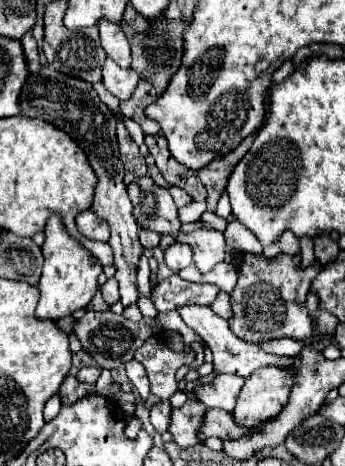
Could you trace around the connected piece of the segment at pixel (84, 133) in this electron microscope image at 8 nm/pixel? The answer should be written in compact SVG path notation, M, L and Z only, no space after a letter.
M50 65L42 67L38 73L30 73L26 83L22 85L20 91L20 113L26 117L38 117L44 119L46 123L56 125L58 129L66 131L86 153L98 183L94 189L94 203L92 211L106 219L112 237L110 245L114 249L114 265L116 265L116 281L120 285L120 295L122 295L122 305L130 307L138 303L138 285L136 285L136 265L142 255L142 245L140 245L140 227L134 219L134 207L132 201L128 199L126 185L124 185L124 165L118 153L118 141L116 141L116 121L110 109L100 101L98 93L92 89L90 83L78 81L76 77L66 77L64 73L54 73Z

